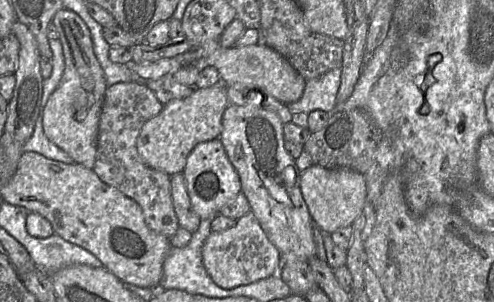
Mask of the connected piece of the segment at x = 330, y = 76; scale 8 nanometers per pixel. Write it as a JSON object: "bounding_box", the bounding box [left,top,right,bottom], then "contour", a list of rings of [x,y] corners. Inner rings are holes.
{"bounding_box":[286,67,341,113],"contour":[[[341,67],[332,69],[322,76],[306,80],[302,96],[286,104],[290,112],[310,113],[319,109],[331,113],[336,106],[336,95],[341,82]]]}

